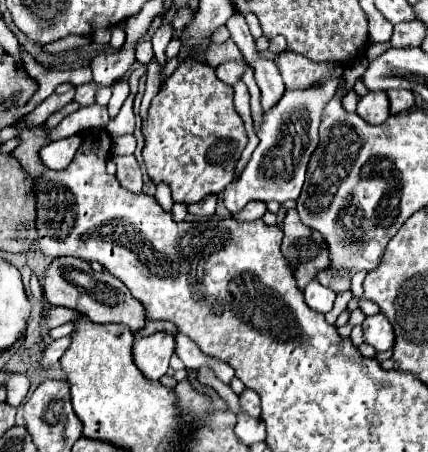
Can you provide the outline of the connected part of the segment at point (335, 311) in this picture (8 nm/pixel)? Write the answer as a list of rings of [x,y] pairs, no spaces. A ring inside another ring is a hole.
[[[350,292],[338,294],[338,296],[336,296],[336,304],[334,304],[334,308],[326,314],[326,322],[334,324],[334,322],[336,322],[336,318],[346,310],[346,306],[348,306],[348,302],[350,302],[350,300],[352,300],[352,294],[350,294]]]

